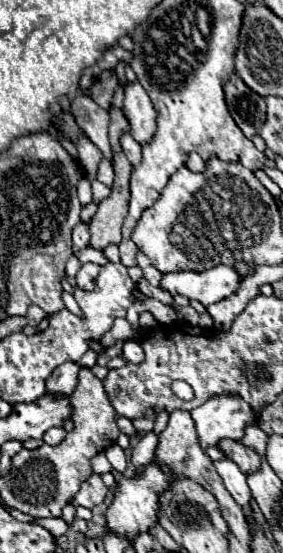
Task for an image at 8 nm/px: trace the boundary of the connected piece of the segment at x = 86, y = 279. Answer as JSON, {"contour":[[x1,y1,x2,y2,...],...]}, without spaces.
{"contour":[[84,263,84,265,80,267,80,271,76,273,78,287,84,289,84,291,92,291,92,289,94,289,94,281,96,281,96,277,98,277,98,271,100,271,100,265]]}

